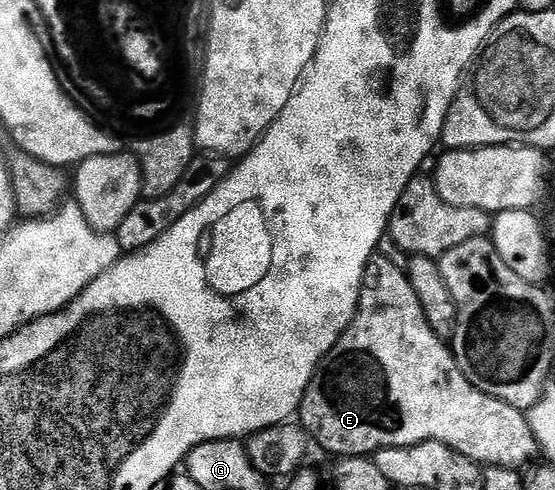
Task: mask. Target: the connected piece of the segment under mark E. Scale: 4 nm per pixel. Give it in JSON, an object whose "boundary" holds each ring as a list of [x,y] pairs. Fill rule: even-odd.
{"boundary":[[[381,253],[374,254],[365,267],[357,315],[317,367],[305,390],[299,423],[316,446],[318,443],[336,457],[369,457],[385,447],[410,447],[427,441],[439,441],[463,453],[463,457],[491,467],[521,469],[539,455],[526,412],[483,393],[467,381],[450,344],[431,329],[408,274]]]}

